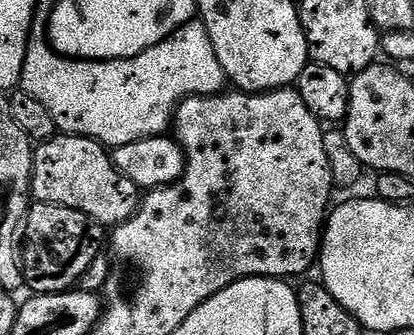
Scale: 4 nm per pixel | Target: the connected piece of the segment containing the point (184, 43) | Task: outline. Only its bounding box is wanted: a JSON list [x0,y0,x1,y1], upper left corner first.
[21,21,229,149]

